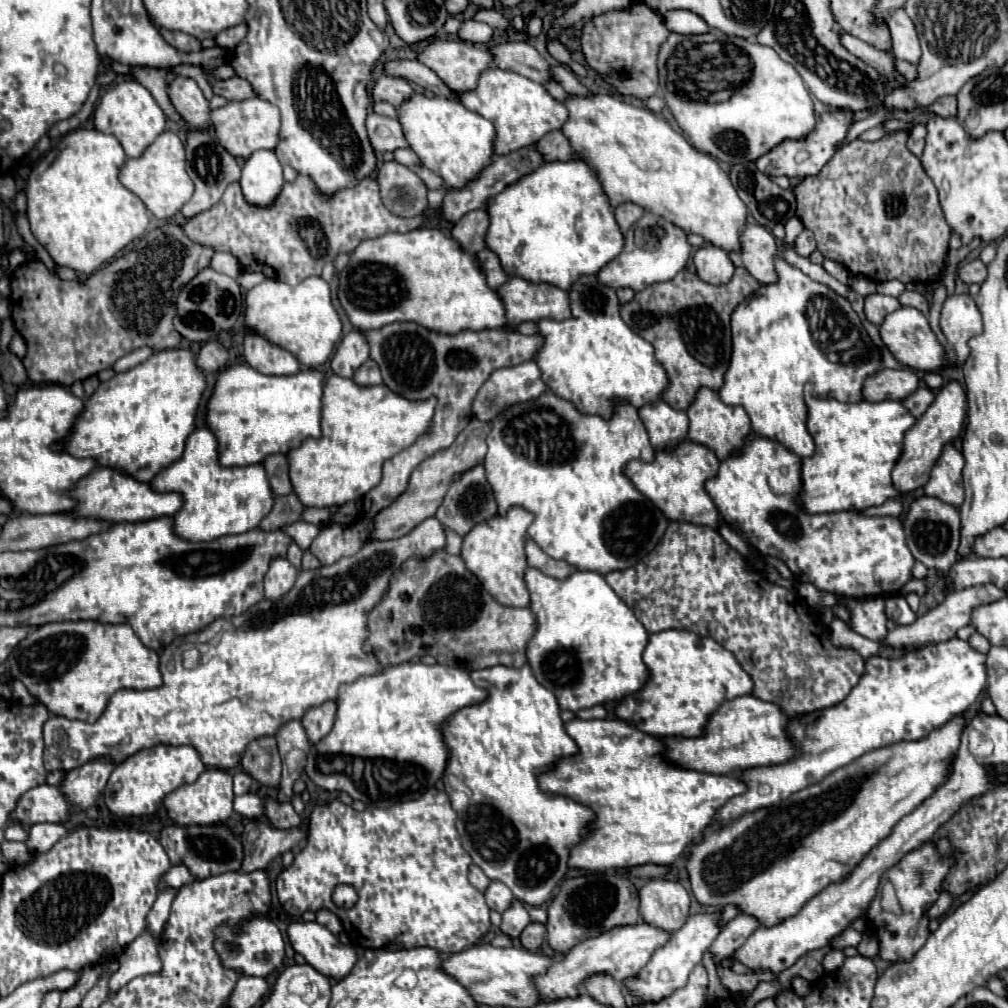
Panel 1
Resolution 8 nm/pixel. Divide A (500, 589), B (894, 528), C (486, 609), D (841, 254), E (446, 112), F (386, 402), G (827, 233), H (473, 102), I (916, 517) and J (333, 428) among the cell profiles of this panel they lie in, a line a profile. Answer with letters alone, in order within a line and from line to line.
A
B
C
D G
E
F J
H
I

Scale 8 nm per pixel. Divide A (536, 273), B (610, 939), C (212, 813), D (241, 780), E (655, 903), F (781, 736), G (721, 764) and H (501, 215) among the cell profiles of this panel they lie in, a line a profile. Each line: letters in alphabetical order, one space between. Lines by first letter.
A H
B
C
D
E
F G

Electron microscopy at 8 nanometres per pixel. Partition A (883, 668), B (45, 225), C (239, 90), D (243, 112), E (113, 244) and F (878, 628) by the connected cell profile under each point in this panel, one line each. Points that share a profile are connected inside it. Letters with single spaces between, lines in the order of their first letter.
A
B E
C
D
F

